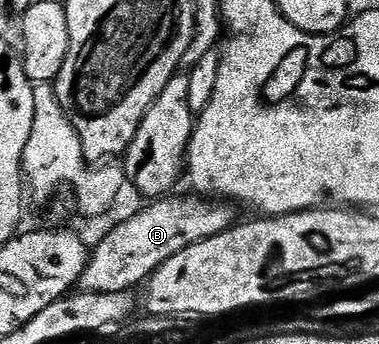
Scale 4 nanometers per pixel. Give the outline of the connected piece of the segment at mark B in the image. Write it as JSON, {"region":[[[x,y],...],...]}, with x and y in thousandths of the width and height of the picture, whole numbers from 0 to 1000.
{"region":[[[435,570],[422,581],[391,590],[385,610],[343,628],[332,645],[311,651],[301,669],[288,669],[266,692],[266,706],[243,718],[230,779],[219,779],[219,802],[208,823],[211,840],[230,855],[280,855],[282,849],[351,849],[375,826],[393,817],[393,805],[420,782],[433,762],[451,756],[462,733],[483,733],[504,709],[546,698],[570,680],[586,680],[617,654],[617,602],[594,581],[554,581],[541,570],[507,570],[509,576],[456,576]]]}

